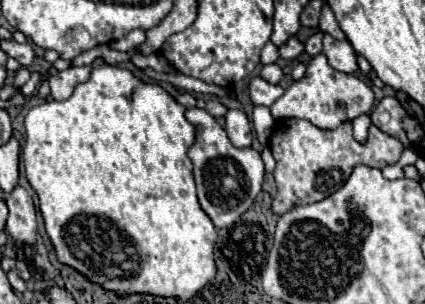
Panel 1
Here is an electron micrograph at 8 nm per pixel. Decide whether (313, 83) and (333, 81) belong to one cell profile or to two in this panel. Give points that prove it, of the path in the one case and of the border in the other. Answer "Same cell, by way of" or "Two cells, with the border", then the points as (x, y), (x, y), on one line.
Same cell, by way of (331, 90)

